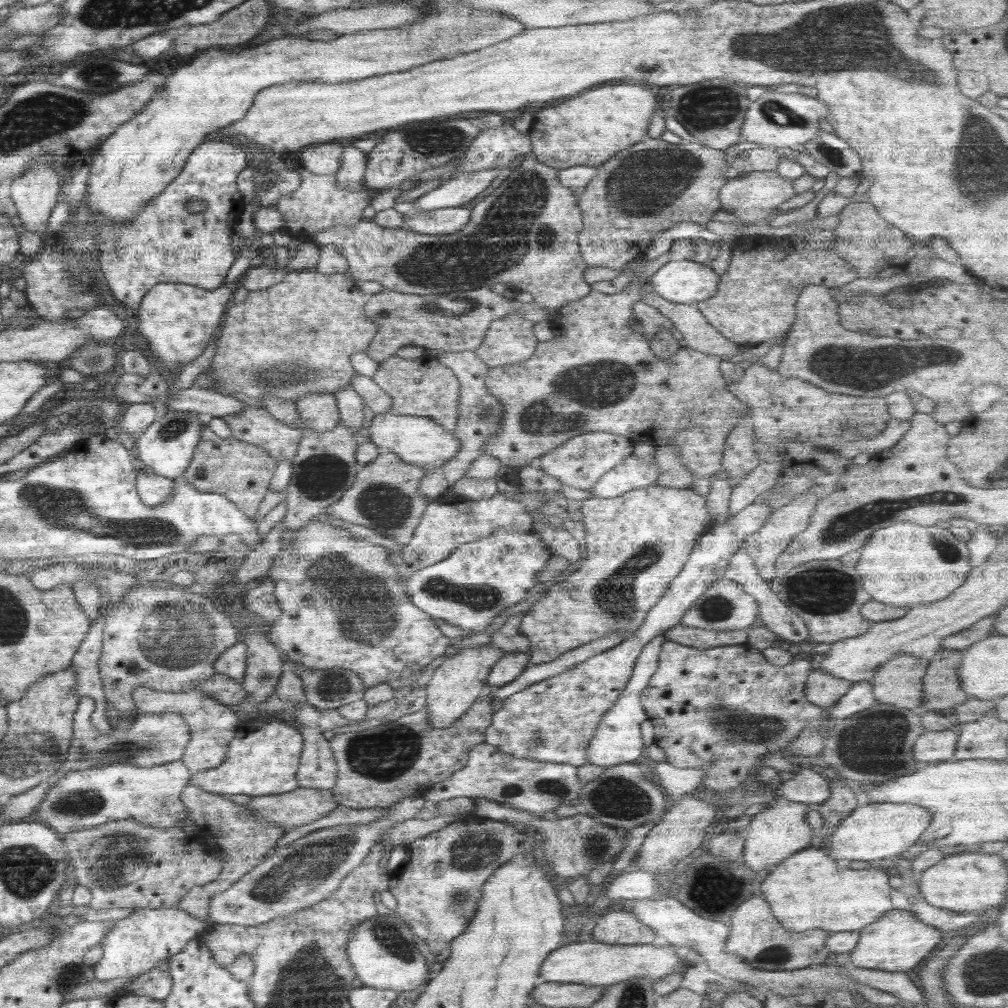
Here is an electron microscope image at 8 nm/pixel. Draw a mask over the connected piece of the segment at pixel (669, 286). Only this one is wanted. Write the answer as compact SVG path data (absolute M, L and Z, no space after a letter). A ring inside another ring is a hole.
M692 260L670 261L647 284L670 302L692 303L705 301L717 294L721 278L709 264Z

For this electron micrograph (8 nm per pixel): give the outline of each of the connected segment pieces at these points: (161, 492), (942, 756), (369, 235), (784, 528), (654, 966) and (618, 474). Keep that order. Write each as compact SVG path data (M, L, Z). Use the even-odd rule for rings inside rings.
M135 462L137 472L144 469L140 475L137 476L136 490L140 494L142 504L146 506L158 506L169 498L174 493L172 488L172 480L165 476L160 476L143 465Z
M958 726L938 732L926 731L914 744L912 755L917 762L952 760L958 742Z
M527 155L526 157L523 157L515 165L516 165L516 170L512 170L512 176L509 176L507 179L502 181L502 183L500 184L500 188L498 188L498 190L496 190L496 192L493 191L492 194L490 194L490 196L486 196L486 198L484 198L484 200L482 200L482 204L476 204L476 208L474 208L474 216L472 216L472 214L471 214L469 222L467 223L465 228L458 230L458 232L454 232L454 233L451 233L448 235L429 236L429 235L420 234L418 232L414 232L412 230L403 229L402 227L394 228L394 229L380 228L380 226L378 226L378 224L374 223L373 220L368 222L368 221L362 219L362 220L360 220L360 222L358 222L358 224L354 224L354 226L352 226L352 228L346 228L346 226L334 226L334 228L332 228L332 227L328 228L328 230L326 230L324 232L319 232L316 236L312 236L311 239L306 239L306 240L312 240L312 244L318 248L326 247L329 245L336 246L336 250L345 258L346 261L348 261L348 267L350 269L352 277L354 277L354 279L356 279L360 282L363 282L364 280L375 281L377 283L380 283L384 289L388 289L388 290L396 291L396 292L403 292L407 295L420 295L420 296L426 296L426 295L431 295L431 294L435 294L435 295L439 295L439 296L453 295L453 294L460 292L460 291L474 290L476 288L480 288L480 287L484 287L484 286L488 286L491 289L493 289L495 284L505 284L507 286L511 286L516 292L524 291L524 292L530 293L533 296L533 301L535 302L535 304L537 304L540 308L543 308L543 310L545 310L545 312L549 312L549 314L551 314L552 320L548 320L548 321L550 323L553 323L554 318L556 316L558 316L560 309L563 306L566 306L568 303L574 302L575 300L580 300L581 298L584 298L591 291L591 284L586 283L586 280L583 280L583 278L582 278L582 272L584 272L584 270L588 267L586 262L584 262L584 260L582 260L582 253L580 252L580 248L579 248L579 234L583 230L582 211L580 211L580 209L578 209L578 198L577 198L577 196L574 195L572 188L568 188L567 186L564 186L559 181L559 178L558 178L559 170L558 169L555 169L555 168L549 167L549 166L546 166L545 164L542 164L539 160L536 160L536 157L531 156L531 155Z
M812 493L803 494L800 498L792 500L788 506L773 512L760 527L760 530L749 534L745 538L744 547L746 552L753 558L754 566L757 568L760 577L770 582L778 578L774 566L776 559L786 550L790 541L808 526L813 513L812 510L817 505L816 502L818 500L816 500L816 496L812 496Z
M596 940L576 941L550 952L548 958L542 962L535 981L538 985L545 982L572 982L606 986L628 981L634 977L646 977L654 982L670 973L684 974L687 968L692 966L686 958L685 960L678 958L674 949L674 945L661 941L630 945L606 944Z
M633 453L626 457L622 462L610 469L599 480L599 483L589 488L591 496L598 498L614 498L615 496L624 494L629 490L644 487L648 485L656 485L660 478L658 467L654 462L638 462L639 458Z

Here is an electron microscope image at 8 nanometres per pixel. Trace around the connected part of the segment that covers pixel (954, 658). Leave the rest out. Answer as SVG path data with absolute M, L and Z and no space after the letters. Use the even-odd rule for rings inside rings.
M942 649L929 661L929 667L922 678L924 702L919 712L934 711L947 714L950 708L962 705L970 697L960 689L957 674L963 651Z

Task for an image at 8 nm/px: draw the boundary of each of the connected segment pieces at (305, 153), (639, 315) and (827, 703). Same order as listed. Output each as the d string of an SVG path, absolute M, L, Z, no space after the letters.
M343 140L311 144L299 149L298 157L303 162L303 166L314 174L336 175L345 145Z
M644 301L636 302L633 311L627 325L634 334L644 336L646 340L656 338L656 334L662 329L670 332L673 327L673 322L669 318L666 318L657 308L646 304Z
M818 668L812 669L805 685L805 698L811 704L816 704L822 708L830 708L850 688L852 688L852 682L840 680L834 678L834 676L826 676L826 673L818 670Z

